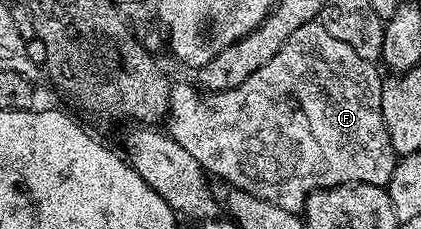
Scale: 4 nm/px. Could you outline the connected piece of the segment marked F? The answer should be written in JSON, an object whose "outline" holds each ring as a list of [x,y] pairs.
{"outline":[[[315,21],[308,25],[300,25],[300,29],[292,33],[290,40],[280,49],[280,53],[276,53],[276,57],[272,57],[268,65],[260,65],[260,69],[256,69],[256,73],[252,73],[248,81],[236,85],[236,89],[215,91],[202,97],[206,99],[198,99],[199,92],[193,86],[185,87],[184,84],[175,82],[170,88],[170,108],[166,110],[164,127],[180,145],[184,145],[184,149],[188,149],[188,153],[192,153],[192,157],[196,157],[203,171],[209,173],[215,180],[223,179],[223,184],[238,187],[264,201],[272,201],[272,205],[278,205],[280,209],[298,213],[305,208],[306,198],[314,191],[323,191],[329,187],[343,187],[349,183],[363,183],[377,187],[386,187],[389,184],[394,172],[396,156],[388,137],[388,129],[384,125],[382,112],[384,79],[383,76],[378,76],[377,70],[379,71],[379,68],[375,64],[364,61],[364,57],[359,57],[354,50],[348,49],[344,41],[336,41],[336,37],[332,37],[332,33],[328,33],[328,29],[324,29],[322,23]]]}

